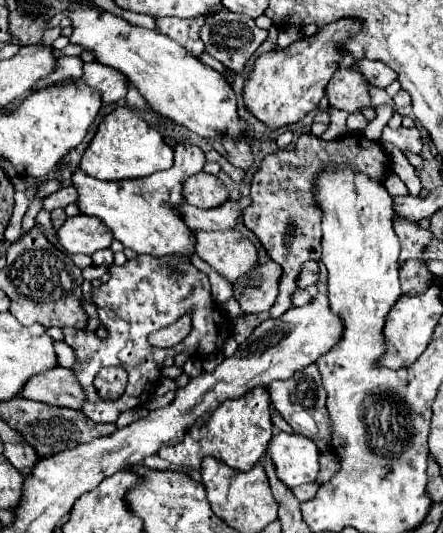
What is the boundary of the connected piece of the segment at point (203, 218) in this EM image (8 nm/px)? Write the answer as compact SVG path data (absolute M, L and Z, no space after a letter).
M250 197L239 198L239 200L227 200L219 208L211 210L201 210L195 206L183 206L183 216L185 224L191 230L229 230L239 224L239 218L243 210L249 206Z

